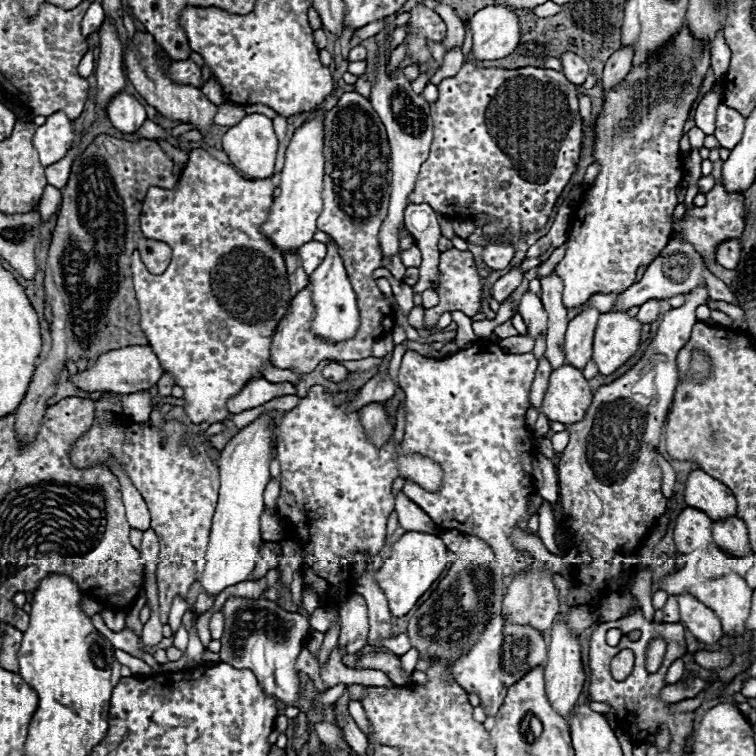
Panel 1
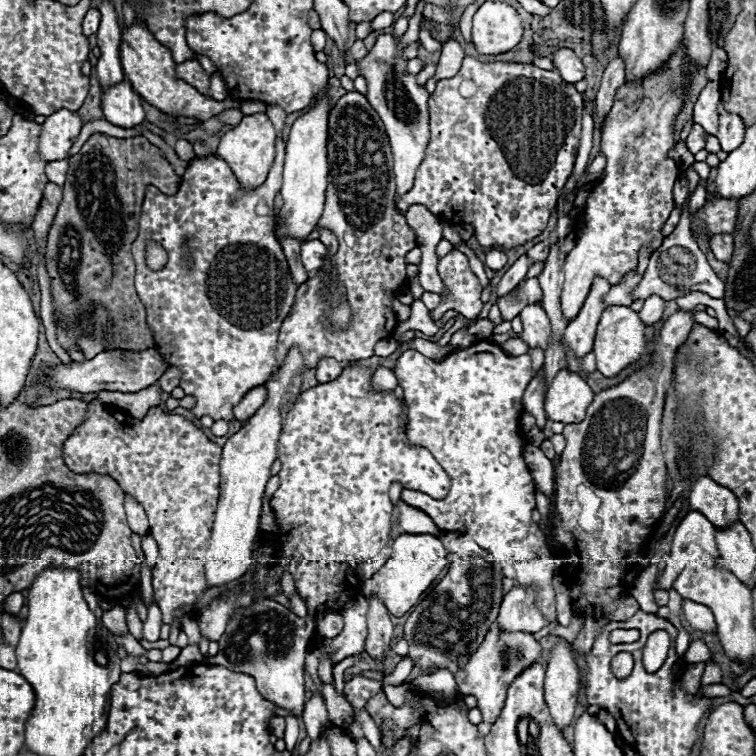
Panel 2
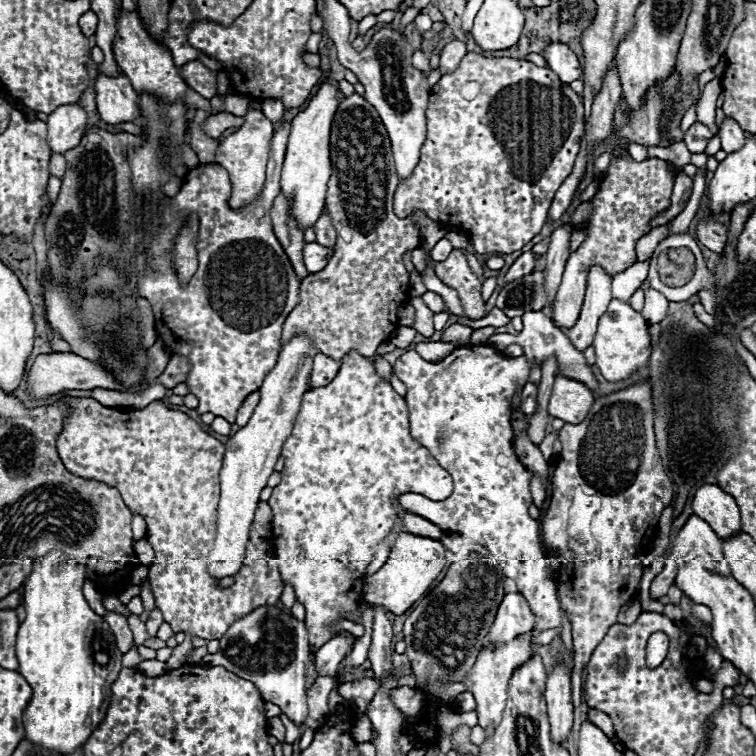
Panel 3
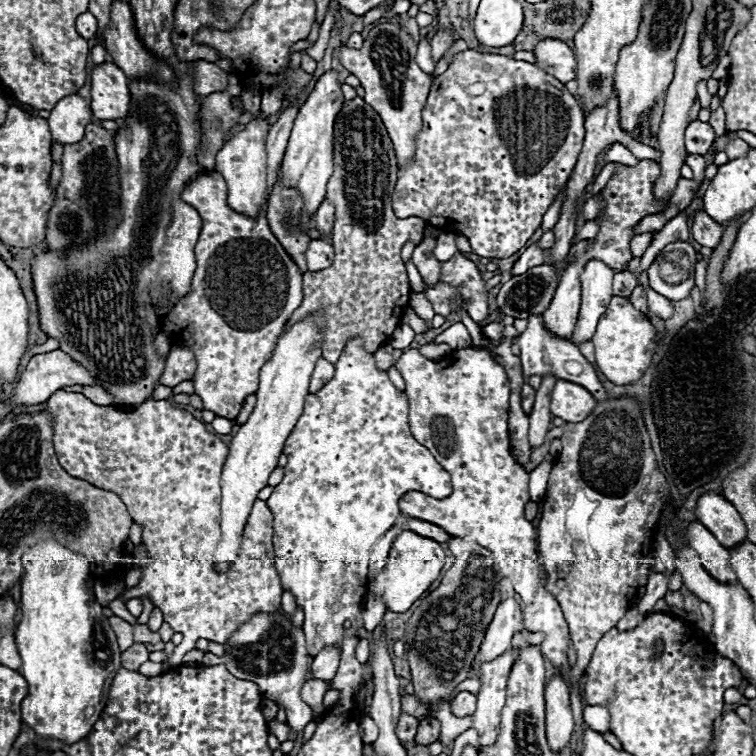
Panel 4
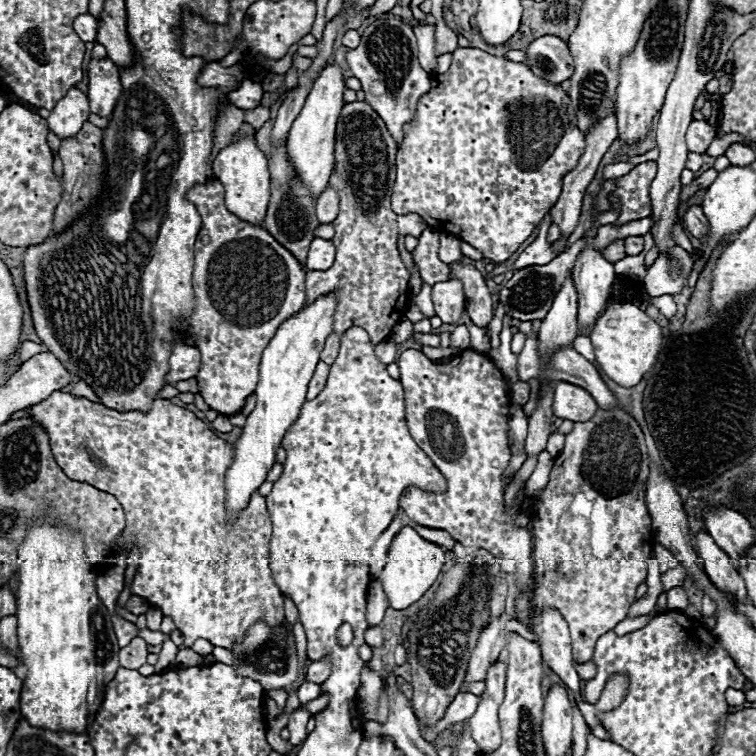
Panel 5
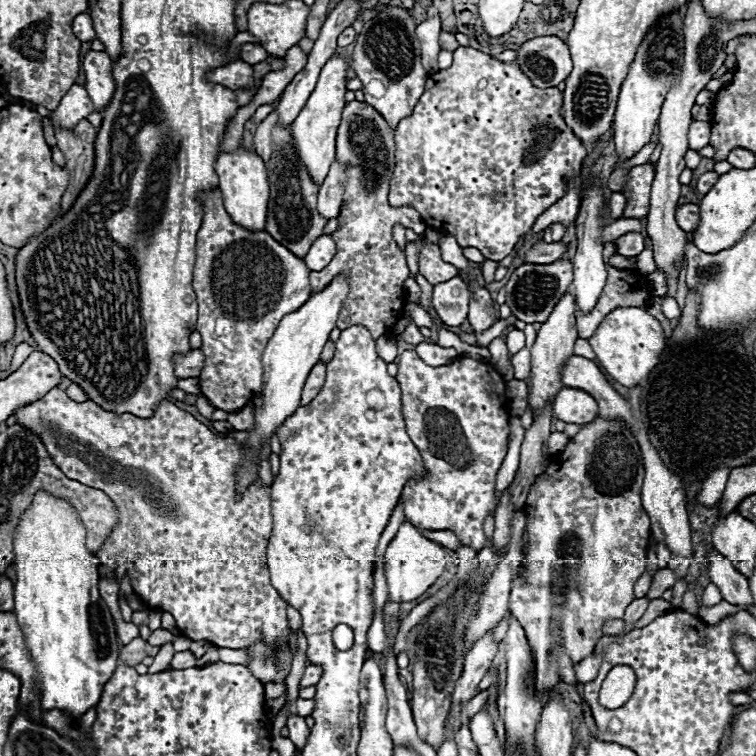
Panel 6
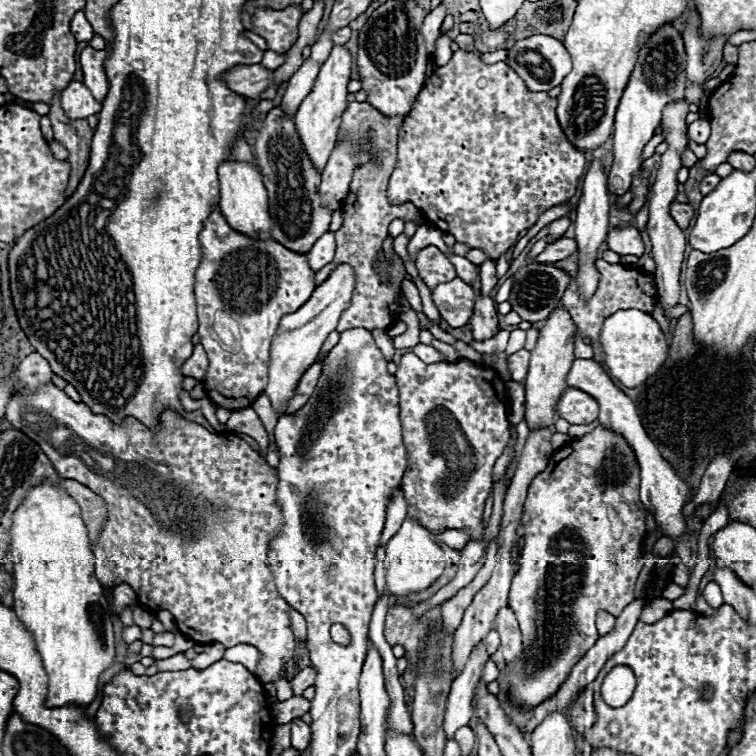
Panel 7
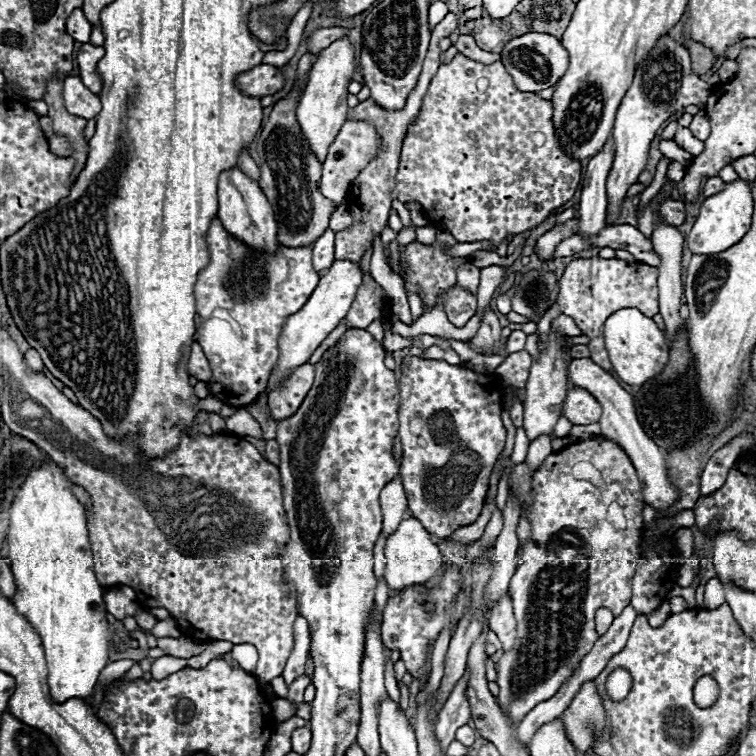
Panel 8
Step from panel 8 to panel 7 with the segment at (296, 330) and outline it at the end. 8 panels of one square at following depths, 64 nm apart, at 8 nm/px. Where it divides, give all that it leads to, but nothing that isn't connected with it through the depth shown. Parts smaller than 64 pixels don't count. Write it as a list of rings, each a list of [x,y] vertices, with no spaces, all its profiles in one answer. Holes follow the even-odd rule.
[[[338,264],[330,272],[330,276],[320,286],[316,286],[310,300],[302,308],[298,308],[298,312],[286,314],[280,320],[280,328],[272,340],[272,350],[270,350],[270,368],[268,368],[270,380],[264,390],[264,394],[270,398],[272,408],[276,410],[278,416],[284,414],[284,404],[294,394],[294,388],[296,388],[302,372],[310,364],[316,362],[316,356],[318,356],[320,346],[324,344],[326,336],[332,330],[336,330],[336,324],[338,324],[342,312],[350,306],[354,286],[356,286],[354,268],[350,264]]]

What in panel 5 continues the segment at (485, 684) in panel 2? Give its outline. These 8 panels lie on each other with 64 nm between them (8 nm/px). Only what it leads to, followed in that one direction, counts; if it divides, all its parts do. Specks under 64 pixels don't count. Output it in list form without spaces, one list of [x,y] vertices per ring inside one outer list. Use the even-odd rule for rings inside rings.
[[[504,662],[492,664],[486,676],[486,690],[482,694],[482,702],[476,714],[468,720],[472,738],[480,746],[480,752],[484,754],[498,750],[502,742],[500,726],[498,726],[498,708],[504,696],[504,680],[506,680],[506,664]]]

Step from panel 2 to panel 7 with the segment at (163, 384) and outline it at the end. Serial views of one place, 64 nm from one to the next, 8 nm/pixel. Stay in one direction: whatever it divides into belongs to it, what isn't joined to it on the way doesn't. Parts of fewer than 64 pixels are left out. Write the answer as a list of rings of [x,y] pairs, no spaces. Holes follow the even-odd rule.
[[[194,344],[194,352],[184,362],[182,372],[184,372],[184,376],[196,378],[196,380],[202,380],[206,376],[206,372],[208,372],[208,358],[206,358],[206,352],[204,352],[204,348],[200,344]]]

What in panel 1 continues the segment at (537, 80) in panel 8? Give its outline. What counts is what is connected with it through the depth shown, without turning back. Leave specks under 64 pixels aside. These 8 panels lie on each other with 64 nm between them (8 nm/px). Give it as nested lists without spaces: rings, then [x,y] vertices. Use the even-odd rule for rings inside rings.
[[[564,52],[560,56],[560,60],[562,60],[562,72],[564,72],[564,76],[572,84],[580,86],[586,80],[586,76],[588,76],[588,64],[580,56],[576,56],[574,52]]]

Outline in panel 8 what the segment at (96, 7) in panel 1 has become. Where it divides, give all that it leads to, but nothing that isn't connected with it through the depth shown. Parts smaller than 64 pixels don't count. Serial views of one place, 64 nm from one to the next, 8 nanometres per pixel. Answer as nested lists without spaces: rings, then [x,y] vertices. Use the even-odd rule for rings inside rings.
[[[76,8],[66,20],[66,32],[76,42],[88,42],[90,40],[90,30],[92,30],[92,24],[86,20],[84,12],[80,8]]]

